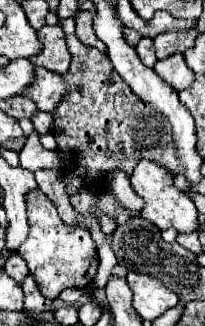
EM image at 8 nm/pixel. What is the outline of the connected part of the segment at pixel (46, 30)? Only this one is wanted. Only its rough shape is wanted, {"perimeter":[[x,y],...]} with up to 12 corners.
{"perimeter":[[62,27],[38,31],[42,53],[30,61],[64,75],[70,67]]}

